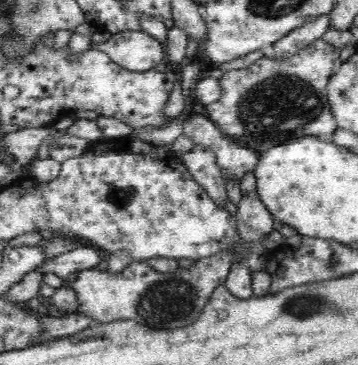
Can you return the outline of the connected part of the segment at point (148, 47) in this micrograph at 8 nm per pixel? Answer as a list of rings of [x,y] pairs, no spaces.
[[[143,31],[115,33],[105,43],[99,43],[99,45],[93,43],[91,49],[107,53],[113,63],[133,73],[145,73],[149,69],[155,69],[161,61],[163,63],[167,61],[165,45],[157,41],[153,35]]]

